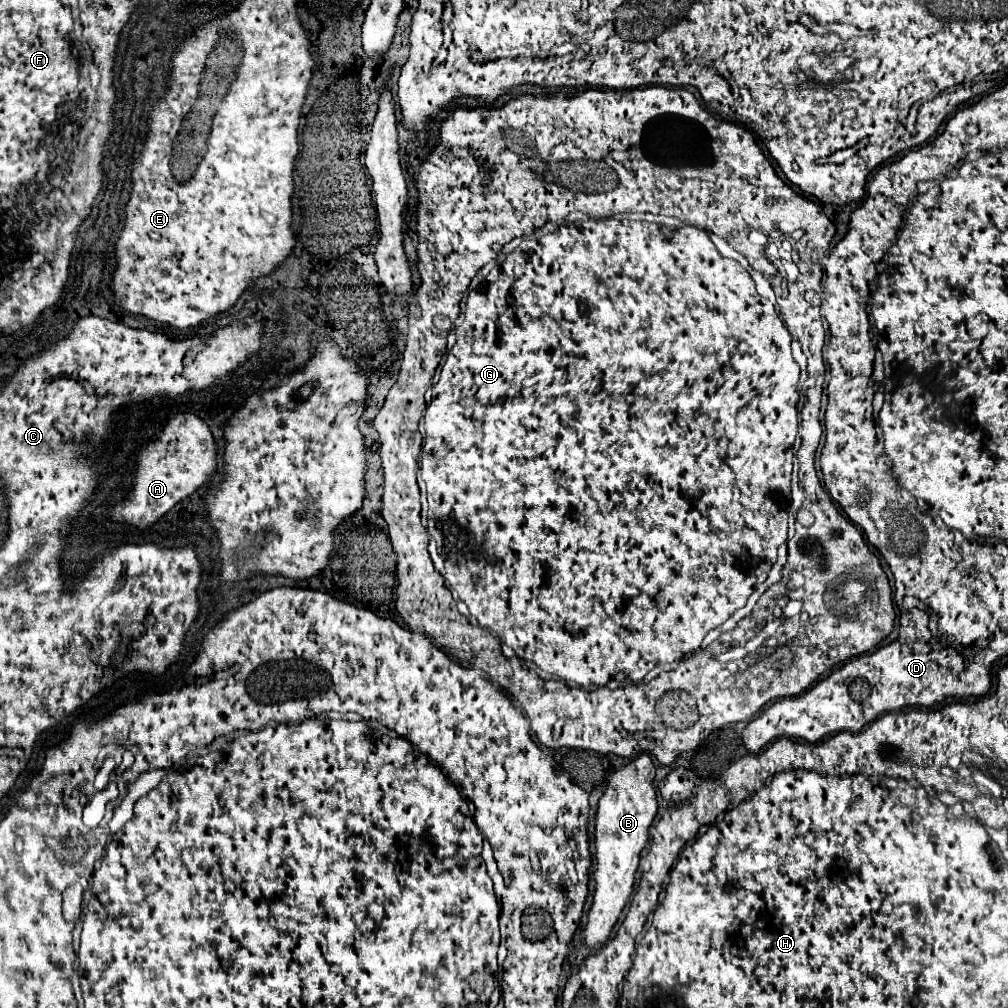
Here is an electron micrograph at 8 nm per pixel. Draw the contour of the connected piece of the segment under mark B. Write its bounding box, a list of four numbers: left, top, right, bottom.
[583,754,657,948]

